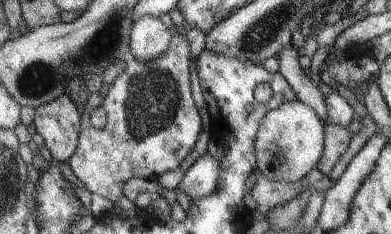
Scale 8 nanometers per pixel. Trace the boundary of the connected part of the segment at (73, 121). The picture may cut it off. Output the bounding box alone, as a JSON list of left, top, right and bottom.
[35,95,85,165]

